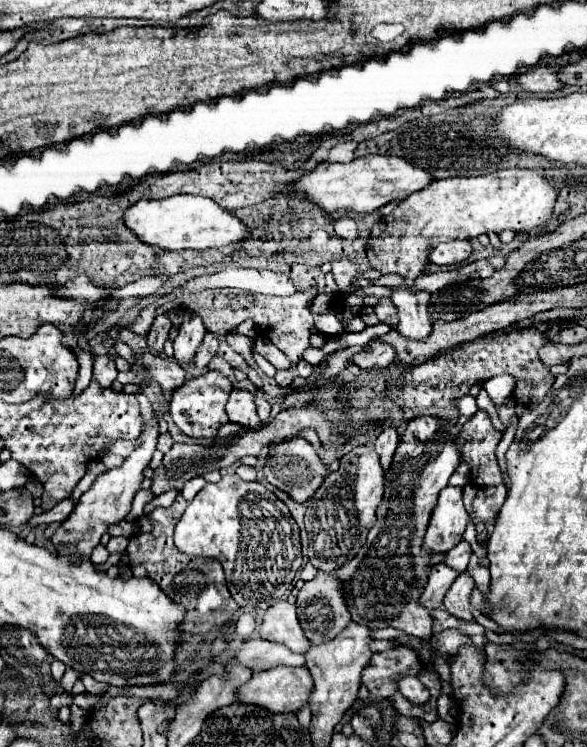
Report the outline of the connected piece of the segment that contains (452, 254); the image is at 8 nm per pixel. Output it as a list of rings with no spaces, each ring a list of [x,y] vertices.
[[[450,241],[450,243],[440,243],[432,253],[430,261],[436,265],[460,265],[466,261],[472,253],[470,241]]]

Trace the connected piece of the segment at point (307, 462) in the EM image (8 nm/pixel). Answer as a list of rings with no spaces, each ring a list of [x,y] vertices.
[[[290,439],[286,443],[280,443],[280,445],[272,447],[268,457],[266,457],[266,463],[264,463],[266,481],[270,485],[286,491],[296,503],[304,503],[310,497],[314,497],[314,493],[318,491],[318,487],[322,485],[326,475],[328,475],[328,467],[316,455],[312,445],[304,439]]]

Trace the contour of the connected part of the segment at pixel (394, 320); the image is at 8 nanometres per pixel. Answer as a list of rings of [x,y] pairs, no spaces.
[[[380,299],[378,305],[374,307],[374,313],[376,313],[380,323],[390,325],[392,329],[398,325],[398,311],[396,311],[396,307],[394,307],[394,303],[390,299]]]

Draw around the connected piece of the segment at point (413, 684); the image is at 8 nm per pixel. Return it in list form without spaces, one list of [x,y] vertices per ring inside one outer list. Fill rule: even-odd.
[[[402,677],[398,681],[400,685],[400,693],[412,703],[412,705],[424,705],[428,699],[430,699],[430,693],[428,689],[416,679],[416,677]]]

